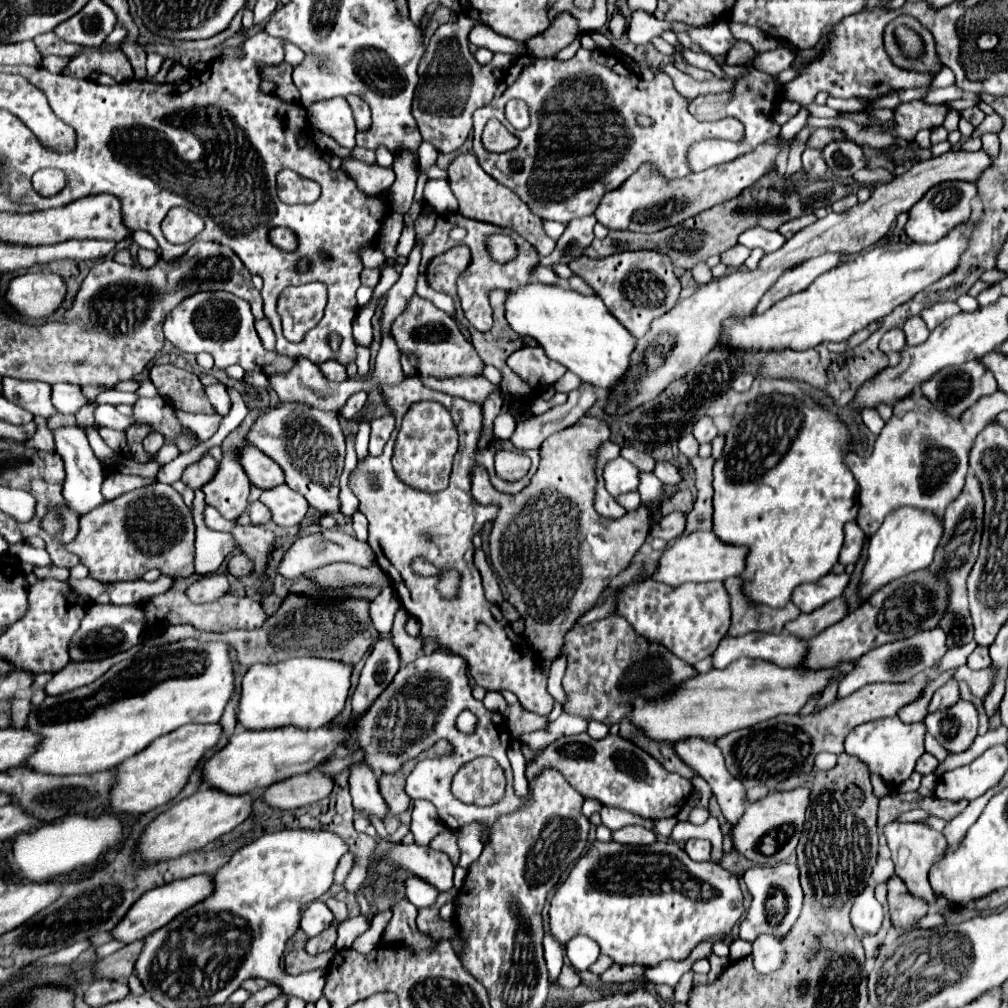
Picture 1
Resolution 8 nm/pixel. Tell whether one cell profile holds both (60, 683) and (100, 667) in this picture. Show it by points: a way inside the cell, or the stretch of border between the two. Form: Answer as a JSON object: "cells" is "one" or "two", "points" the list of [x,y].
{"cells":"one","points":[[79,666]]}

